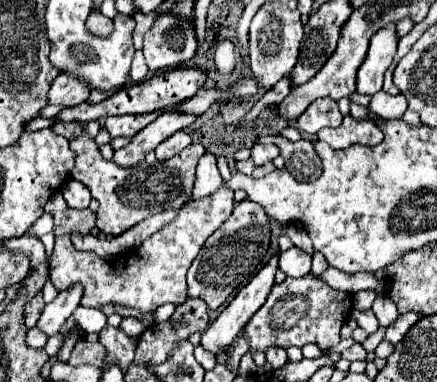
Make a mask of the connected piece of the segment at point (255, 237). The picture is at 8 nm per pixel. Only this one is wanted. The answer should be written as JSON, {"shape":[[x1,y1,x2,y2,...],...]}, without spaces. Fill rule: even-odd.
{"shape":[[251,200,237,202,233,206,231,218,219,230,215,230,211,238,207,238,203,250,189,268,191,274,199,274,197,298,201,298,209,310,217,310,229,296,239,292,253,278,253,274,259,272,269,250,269,238,271,226,265,210]]}

